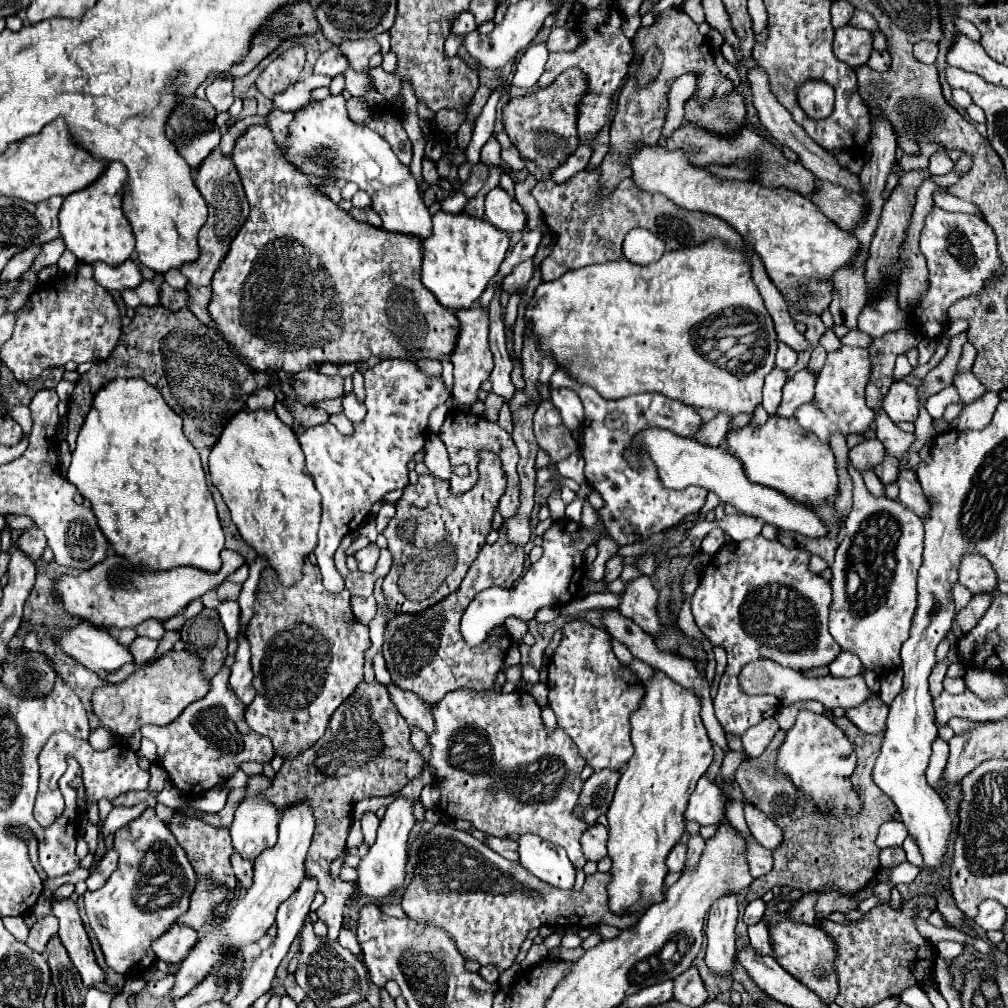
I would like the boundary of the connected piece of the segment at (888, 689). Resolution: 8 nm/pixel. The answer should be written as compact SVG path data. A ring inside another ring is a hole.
M896 668L896 670L890 670L888 674L882 676L882 688L880 688L880 700L884 704L892 704L892 700L896 698L896 694L902 690L902 670Z

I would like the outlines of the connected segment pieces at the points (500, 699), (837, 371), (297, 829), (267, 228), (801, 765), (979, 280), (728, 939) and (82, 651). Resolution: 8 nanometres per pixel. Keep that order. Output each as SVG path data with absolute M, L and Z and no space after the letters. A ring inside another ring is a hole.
M456 690L456 692L450 692L444 696L442 702L436 704L434 708L434 720L436 720L436 730L430 738L432 742L432 766L436 768L436 778L438 778L438 786L440 786L440 810L456 820L470 820L472 824L472 830L482 830L490 836L498 836L498 838L506 838L510 834L536 834L540 838L544 838L546 842L554 844L554 846L562 846L572 862L574 868L582 868L586 864L586 858L582 854L582 848L580 848L580 836L582 832L590 826L586 824L584 820L580 820L576 814L574 814L574 806L578 802L578 796L580 796L580 790L582 790L582 780L580 780L580 772L584 768L584 760L582 756L578 754L578 748L576 744L566 736L566 732L562 732L562 728L556 728L556 730L548 730L544 724L542 724L542 716L540 716L540 706L536 704L534 696L528 694L528 692L522 692L522 690L516 690L512 694L498 694L494 690L486 690L486 692L470 692L470 690Z
M842 346L838 352L828 354L824 370L816 380L816 394L814 404L802 404L796 410L796 420L802 428L814 432L822 442L828 442L828 436L840 432L848 434L862 434L868 430L868 424L874 420L874 412L866 406L864 388L870 378L870 358L866 348L850 348Z
M294 804L282 812L280 826L278 826L278 842L256 858L254 884L250 886L250 890L244 894L244 898L238 898L230 906L228 916L220 924L216 924L218 928L214 926L202 940L198 940L198 944L190 950L188 958L180 962L176 984L170 994L172 1000L188 994L190 988L200 984L208 976L210 968L218 964L224 956L236 952L236 948L242 948L250 942L258 942L266 934L266 930L274 924L278 906L298 890L298 886L302 884L306 876L304 860L310 848L312 832L314 832L314 816L306 804Z
M250 126L246 130L244 136L240 136L236 140L234 146L234 154L232 154L232 162L236 164L244 190L246 190L246 198L250 202L250 216L246 218L244 226L240 228L238 236L234 238L228 256L224 258L222 266L218 268L218 272L212 278L212 302L208 306L212 320L218 324L220 332L234 344L234 348L242 354L242 358L246 360L246 364L252 370L284 370L284 372L300 372L306 370L310 364L358 364L358 362L366 362L370 356L376 356L380 360L388 360L388 358L400 358L400 360L414 360L418 362L420 358L430 358L430 360L440 360L440 358L448 358L454 352L456 340L458 340L458 332L460 332L460 322L456 318L456 314L444 306L440 306L434 298L434 294L430 294L430 290L426 290L420 282L420 264L422 264L422 244L418 238L414 236L404 236L404 234L394 234L394 232L386 232L380 228L374 228L370 224L362 224L358 220L354 220L348 212L340 210L326 194L322 194L316 186L312 186L306 178L306 174L298 172L298 168L294 168L292 164L288 164L290 160L286 160L284 152L278 148L272 132L264 126Z
M808 710L800 712L792 730L786 732L786 738L778 750L776 758L778 770L788 774L796 788L806 790L814 804L836 814L854 816L860 810L860 798L852 788L850 776L856 766L856 754L844 732L824 714L812 714Z
M934 206L934 210L926 216L920 250L928 262L928 290L912 310L916 312L914 322L918 322L916 328L924 338L940 338L948 322L946 310L960 298L978 296L992 276L1002 274L1002 260L996 250L996 236L990 224L986 224L980 216L946 212L938 206Z
M722 896L708 912L706 966L714 976L730 976L736 968L736 896Z
M78 624L70 632L54 634L54 640L66 654L94 672L104 670L112 674L124 664L134 662L128 646L118 644L106 630L98 630L94 626Z

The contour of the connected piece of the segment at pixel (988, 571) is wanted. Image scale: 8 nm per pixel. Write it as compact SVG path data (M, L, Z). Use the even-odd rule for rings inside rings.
M970 554L960 560L958 582L964 584L970 592L992 592L998 584L992 564L978 554Z

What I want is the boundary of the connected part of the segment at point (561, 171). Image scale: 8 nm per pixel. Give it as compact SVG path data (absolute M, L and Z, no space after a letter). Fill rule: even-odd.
M580 144L578 150L560 168L556 168L556 172L550 176L550 180L552 182L566 182L566 180L570 180L574 174L578 174L578 172L582 172L586 168L590 156L592 156L592 148L588 144Z

